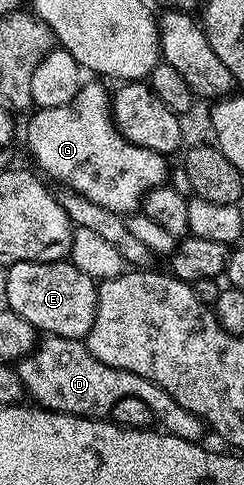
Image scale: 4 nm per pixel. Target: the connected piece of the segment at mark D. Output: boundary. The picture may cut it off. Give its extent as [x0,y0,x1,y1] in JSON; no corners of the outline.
[17,335,205,441]

